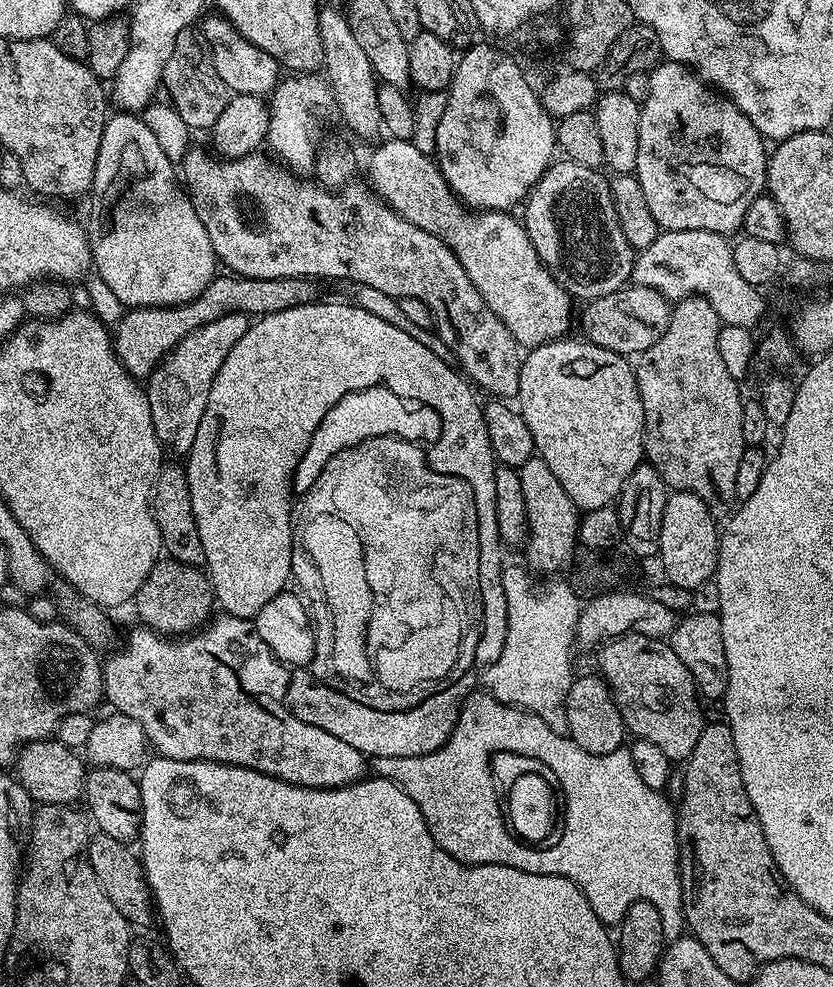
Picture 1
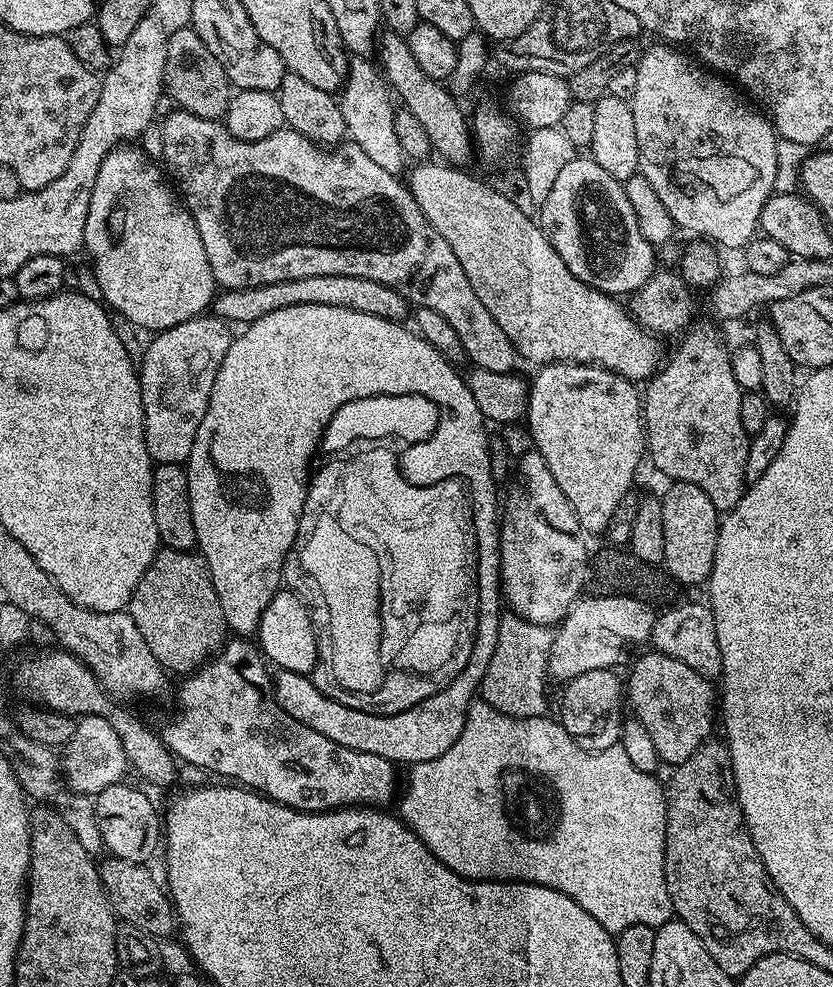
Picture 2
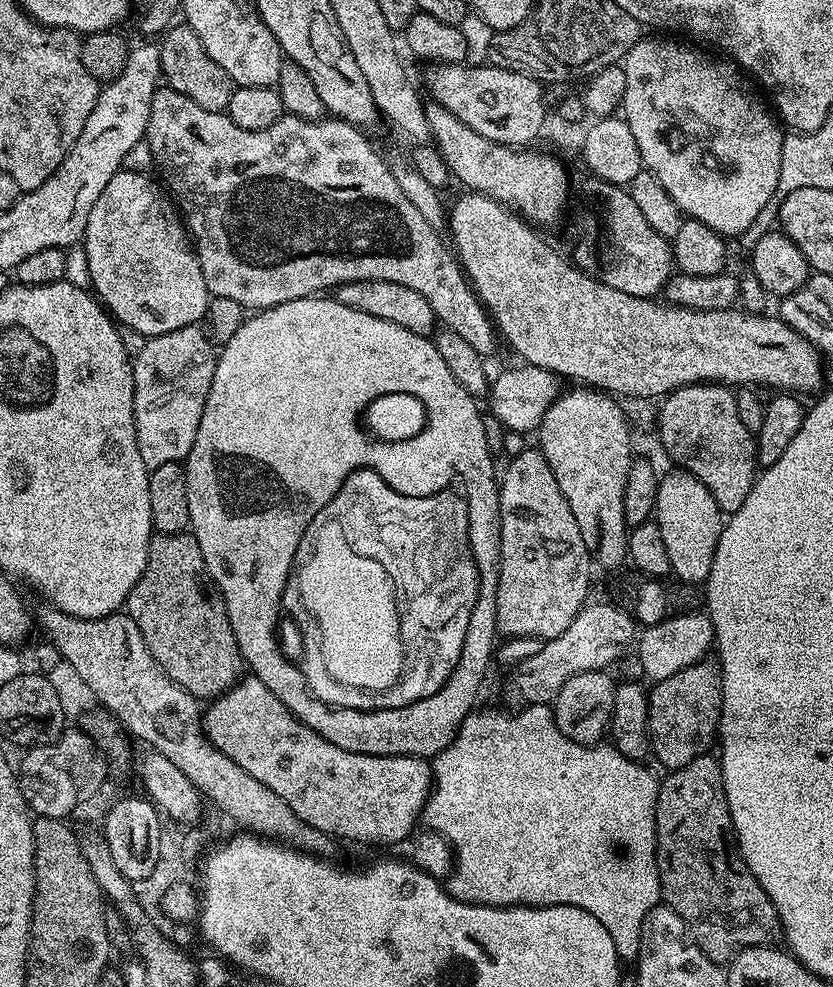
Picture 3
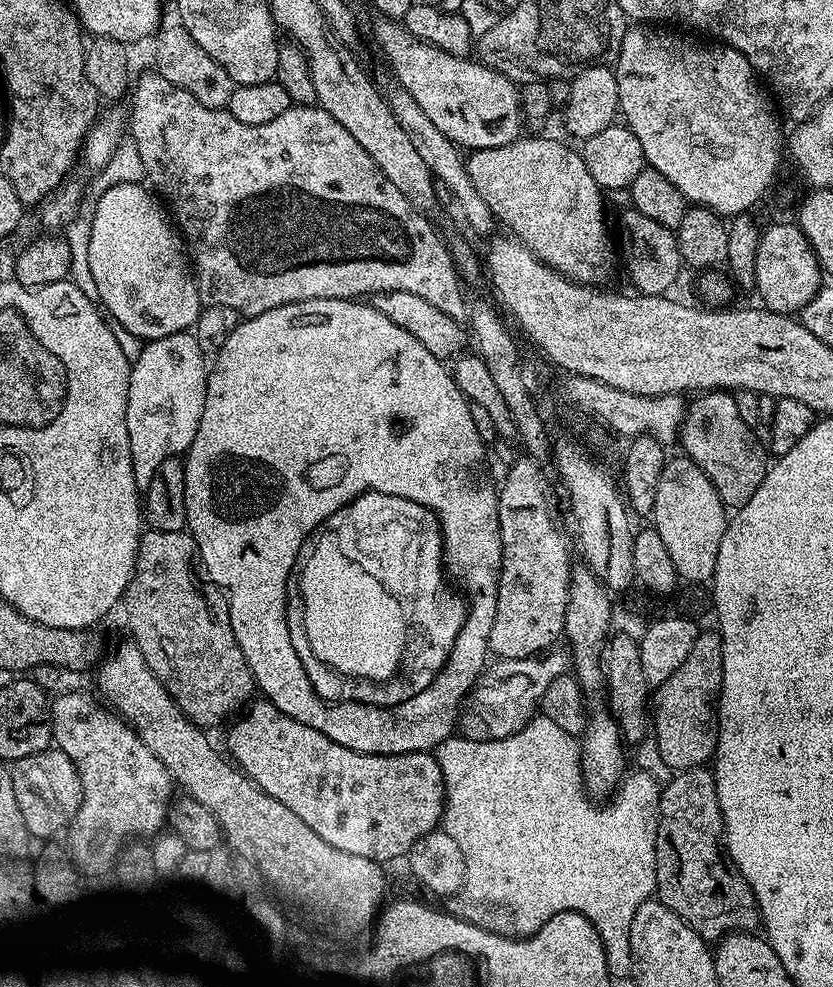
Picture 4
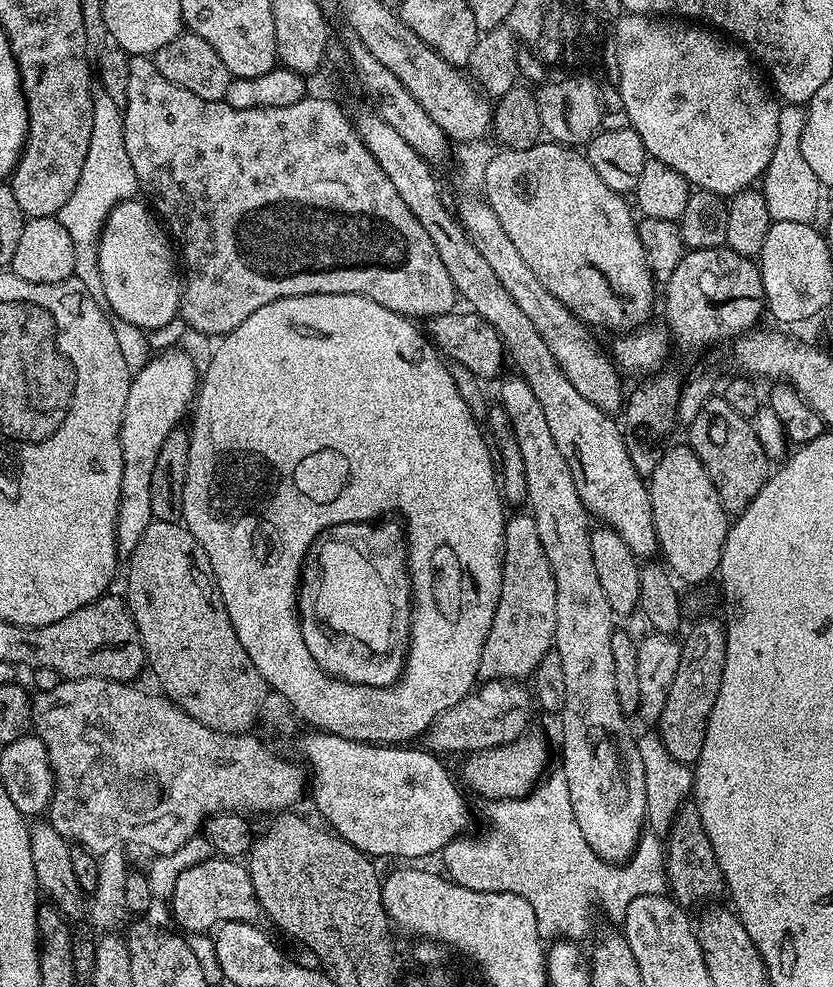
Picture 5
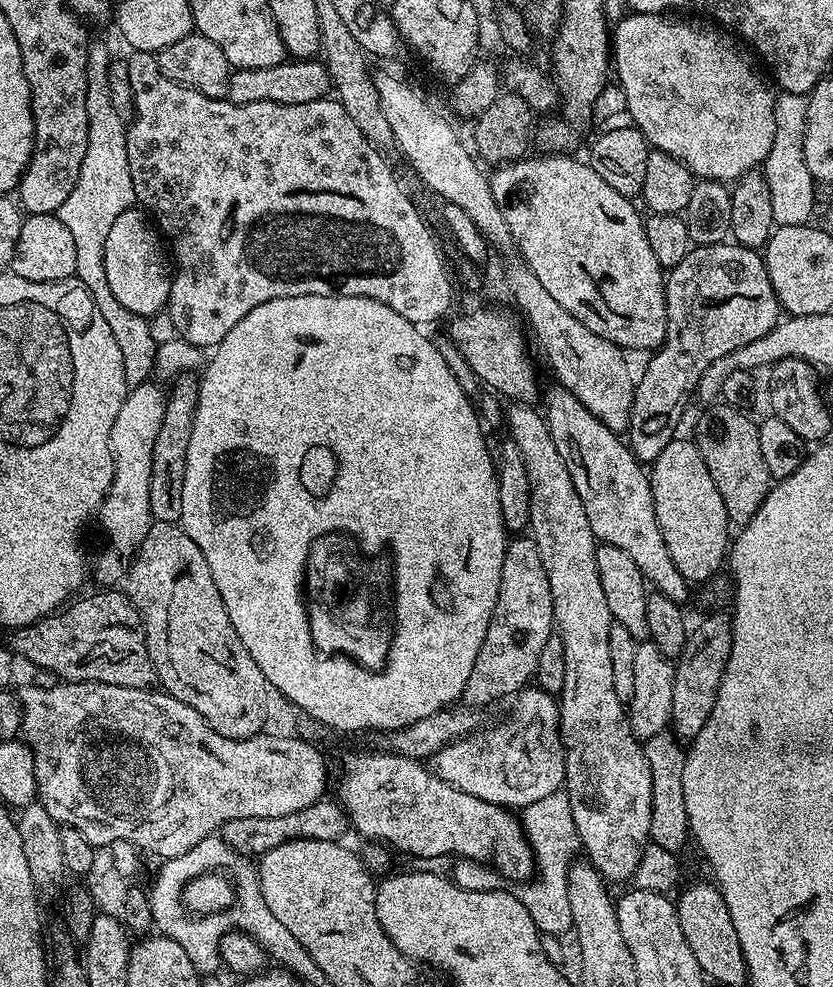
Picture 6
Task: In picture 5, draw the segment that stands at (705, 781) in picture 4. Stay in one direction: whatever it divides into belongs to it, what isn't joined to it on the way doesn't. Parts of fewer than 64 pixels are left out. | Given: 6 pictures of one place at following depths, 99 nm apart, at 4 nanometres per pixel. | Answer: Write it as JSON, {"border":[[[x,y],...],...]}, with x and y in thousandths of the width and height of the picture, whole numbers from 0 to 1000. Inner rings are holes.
{"border":[[[822,813],[813,821],[796,856],[800,900],[806,911],[818,920],[831,922],[834,916],[850,916],[854,912],[862,911],[864,907],[867,909],[870,907],[869,882],[857,869],[857,861],[852,857],[852,849],[848,849],[843,825],[838,825],[836,814]]]}

